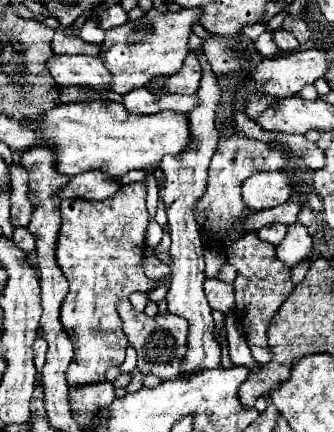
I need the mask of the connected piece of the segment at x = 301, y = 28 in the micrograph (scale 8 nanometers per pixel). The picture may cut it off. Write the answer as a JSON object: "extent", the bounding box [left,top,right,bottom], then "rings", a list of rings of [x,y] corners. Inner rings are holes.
{"extent":[282,17,310,43],"rings":[[[286,17],[284,23],[282,23],[282,27],[284,27],[286,31],[290,31],[300,43],[306,43],[308,37],[310,37],[310,27],[308,27],[306,21],[294,21],[292,17]]]}

